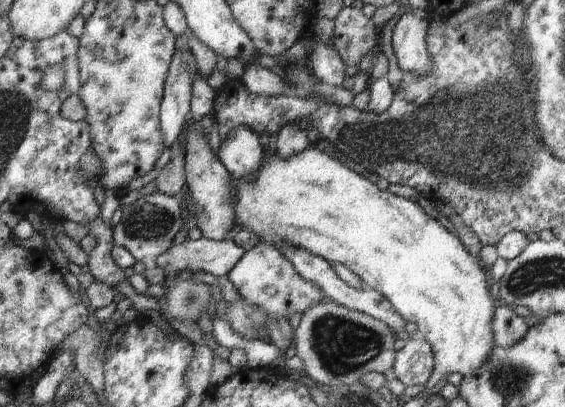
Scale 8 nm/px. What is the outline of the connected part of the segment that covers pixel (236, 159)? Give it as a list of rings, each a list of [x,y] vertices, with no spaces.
[[[240,125],[234,127],[221,142],[217,157],[232,177],[255,177],[264,156],[258,138],[253,130]]]

